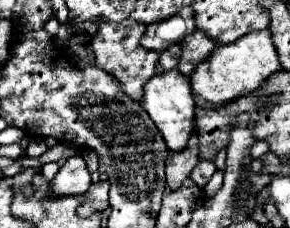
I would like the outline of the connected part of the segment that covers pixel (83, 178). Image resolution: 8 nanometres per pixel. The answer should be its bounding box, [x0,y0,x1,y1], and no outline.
[51,156,91,196]

